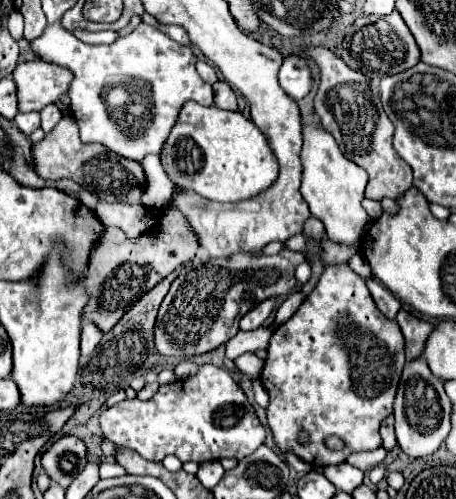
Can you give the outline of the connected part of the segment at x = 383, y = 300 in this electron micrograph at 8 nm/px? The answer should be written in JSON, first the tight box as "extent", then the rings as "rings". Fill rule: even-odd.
{"extent":[367,279,401,319],"rings":[[[377,279],[367,281],[367,287],[369,287],[369,291],[371,291],[371,295],[373,295],[373,301],[375,301],[375,305],[379,307],[379,311],[383,311],[383,315],[385,315],[387,319],[395,319],[397,311],[401,309],[399,299],[397,299],[389,289],[385,289],[385,285],[381,285]]]}

